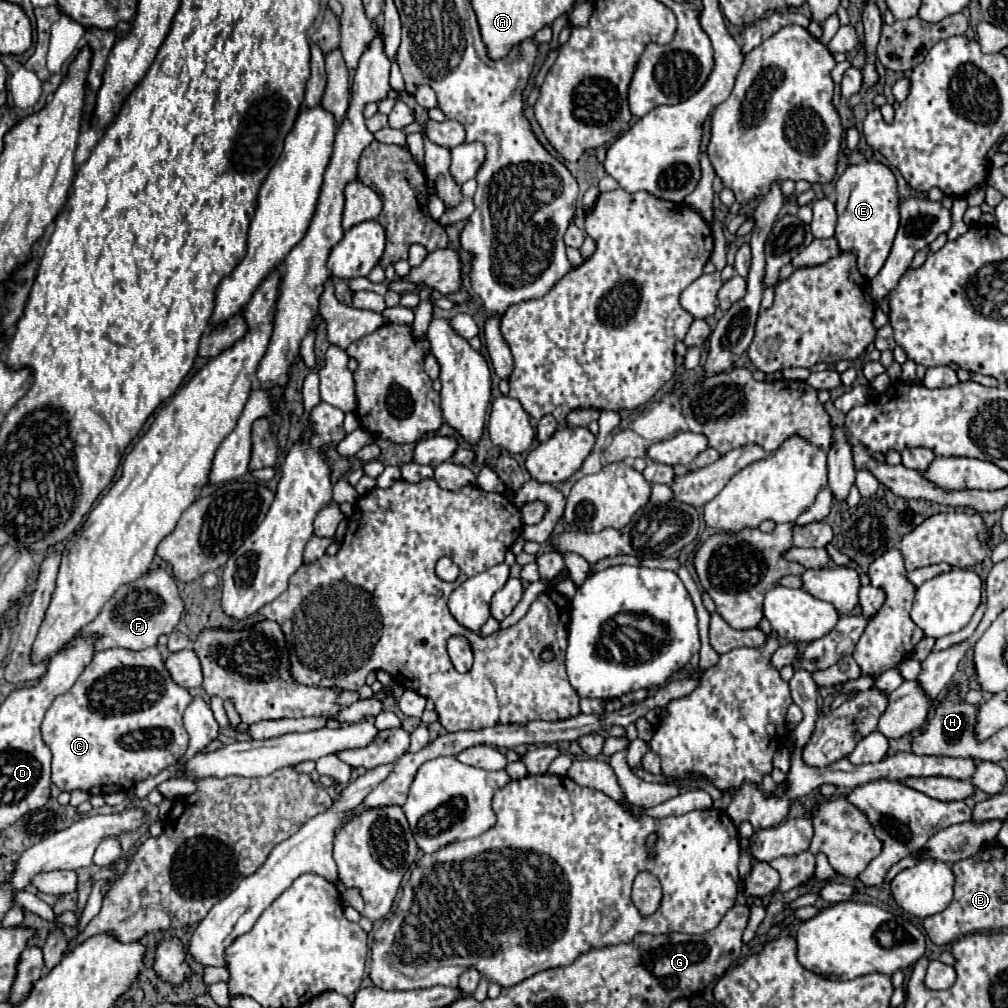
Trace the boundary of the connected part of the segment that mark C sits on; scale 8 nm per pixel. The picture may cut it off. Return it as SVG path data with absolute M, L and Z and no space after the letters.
M156 647L144 651L108 649L96 653L72 689L58 695L44 715L42 739L52 751L52 783L60 791L82 789L90 795L108 795L128 791L138 781L156 777L188 749L190 737L184 729L182 713L190 701L190 693L172 681Z

